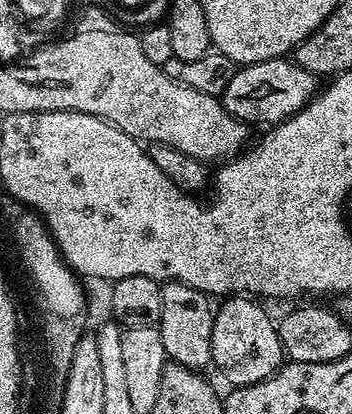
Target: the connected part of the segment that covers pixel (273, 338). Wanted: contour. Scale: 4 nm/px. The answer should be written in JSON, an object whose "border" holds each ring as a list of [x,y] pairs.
{"border":[[[243,293],[224,298],[220,303],[223,304],[218,304],[215,313],[211,342],[214,370],[219,370],[231,382],[232,388],[248,387],[257,381],[265,381],[285,362],[276,320],[267,316],[262,302]]]}

